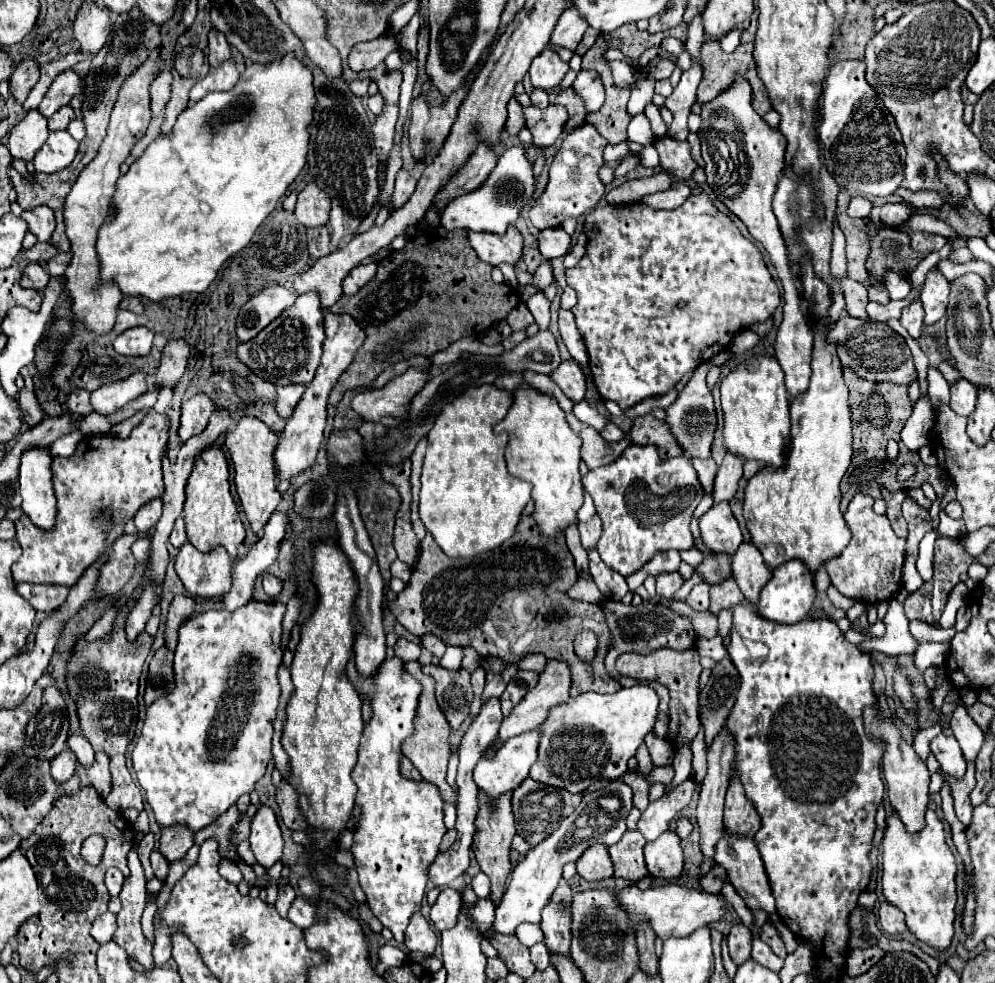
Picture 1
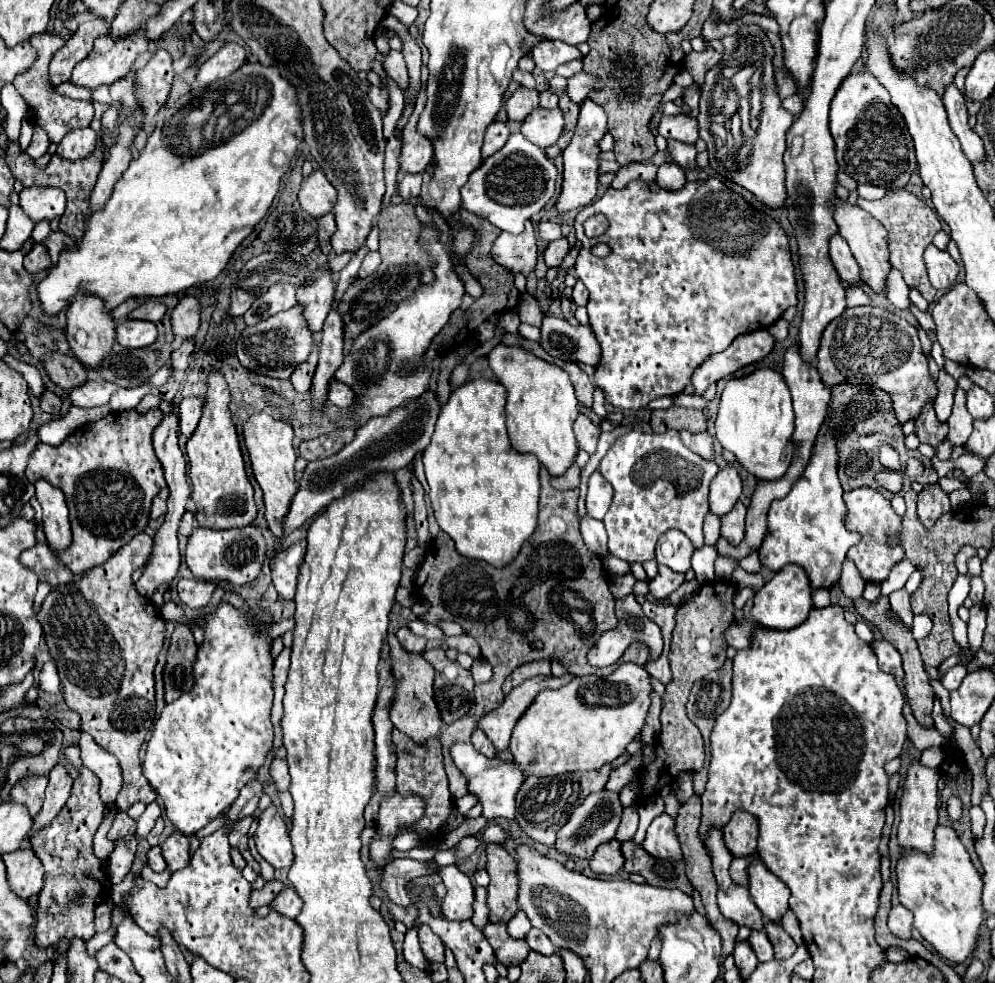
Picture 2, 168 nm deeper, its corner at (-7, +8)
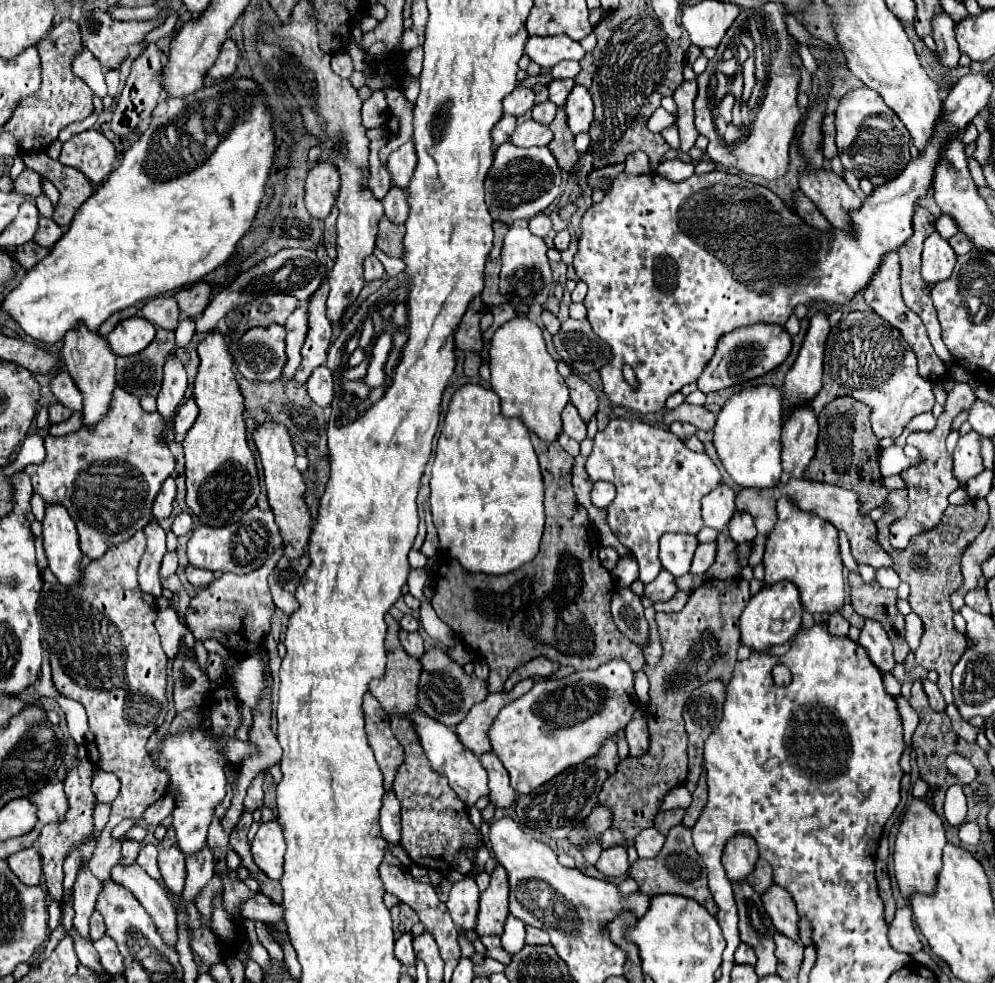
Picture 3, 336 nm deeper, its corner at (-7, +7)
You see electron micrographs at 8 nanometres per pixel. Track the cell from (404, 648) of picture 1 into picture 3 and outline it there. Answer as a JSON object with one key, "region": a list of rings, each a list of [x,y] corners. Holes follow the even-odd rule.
{"region":[[[399,631],[399,639],[403,649],[411,655],[411,657],[421,657],[423,655],[423,639],[419,633],[407,633],[407,631]]]}

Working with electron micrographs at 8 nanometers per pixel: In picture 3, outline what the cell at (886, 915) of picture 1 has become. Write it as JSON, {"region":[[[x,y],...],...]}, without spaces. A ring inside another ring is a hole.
{"region":[[[909,907],[897,909],[895,919],[891,921],[891,927],[889,927],[889,943],[893,945],[893,949],[897,949],[901,953],[909,953],[909,955],[913,955],[921,949],[921,941],[915,933]]]}

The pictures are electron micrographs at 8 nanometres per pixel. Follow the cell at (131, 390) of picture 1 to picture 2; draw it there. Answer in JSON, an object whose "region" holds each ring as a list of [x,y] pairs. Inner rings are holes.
{"region":[[[91,378],[87,384],[83,384],[81,388],[73,388],[69,392],[69,398],[75,406],[81,408],[93,408],[93,406],[101,406],[107,404],[109,398],[117,392],[117,384],[113,382],[105,382],[105,380],[95,380]]]}

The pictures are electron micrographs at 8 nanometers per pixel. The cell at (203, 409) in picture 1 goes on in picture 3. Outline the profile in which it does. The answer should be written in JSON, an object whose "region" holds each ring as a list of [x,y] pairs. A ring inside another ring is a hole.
{"region":[[[187,399],[185,403],[181,403],[181,407],[177,409],[177,415],[175,415],[175,433],[177,433],[177,439],[185,437],[185,433],[191,429],[195,419],[197,419],[197,405],[195,405],[193,399]]]}

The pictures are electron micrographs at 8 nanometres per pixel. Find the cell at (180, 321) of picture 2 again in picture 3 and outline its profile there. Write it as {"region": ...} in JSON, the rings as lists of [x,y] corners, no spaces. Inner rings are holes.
{"region":[[[199,281],[197,285],[175,293],[175,299],[179,303],[181,313],[187,317],[193,317],[193,319],[203,313],[203,309],[209,303],[209,297],[211,297],[211,285],[205,281]]]}

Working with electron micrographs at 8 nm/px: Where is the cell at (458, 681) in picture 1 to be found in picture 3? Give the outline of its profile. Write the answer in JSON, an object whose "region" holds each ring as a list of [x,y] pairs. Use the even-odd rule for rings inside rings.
{"region":[[[429,649],[427,653],[423,653],[421,661],[421,679],[419,679],[419,709],[423,713],[427,713],[429,717],[441,721],[443,725],[455,727],[465,713],[479,701],[483,701],[487,697],[487,681],[475,677],[475,675],[467,675],[463,671],[461,665],[457,665],[443,649]]]}

